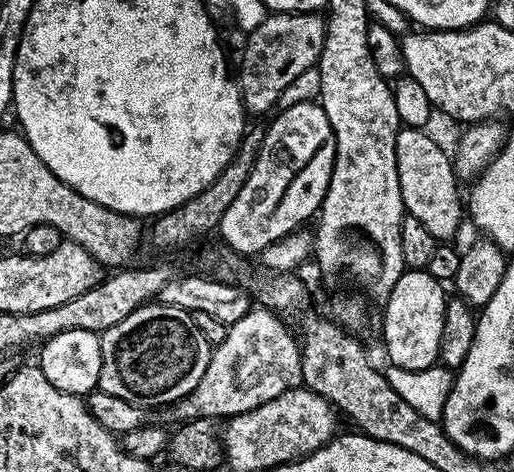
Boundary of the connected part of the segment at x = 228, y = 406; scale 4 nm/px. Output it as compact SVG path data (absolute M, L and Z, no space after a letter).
M256 305L246 313L246 317L242 317L242 321L234 321L230 324L223 341L213 346L210 365L206 365L206 373L202 373L202 381L198 381L196 388L185 399L179 399L177 403L169 403L163 408L162 414L165 419L163 422L179 425L190 419L224 421L238 413L258 409L258 405L271 405L274 397L301 386L300 345L297 336L293 332L291 335L284 323L287 322L275 311L268 311L265 307Z

